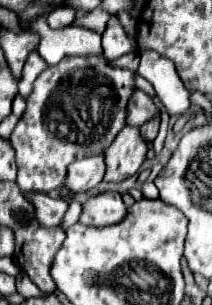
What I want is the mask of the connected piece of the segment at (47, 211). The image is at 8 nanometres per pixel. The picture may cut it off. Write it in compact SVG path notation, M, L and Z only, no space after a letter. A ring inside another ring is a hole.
M27 193L25 197L29 197L37 209L37 219L41 221L41 225L45 227L59 227L63 221L63 215L69 207L67 201L59 199L59 197L49 197L45 193Z

